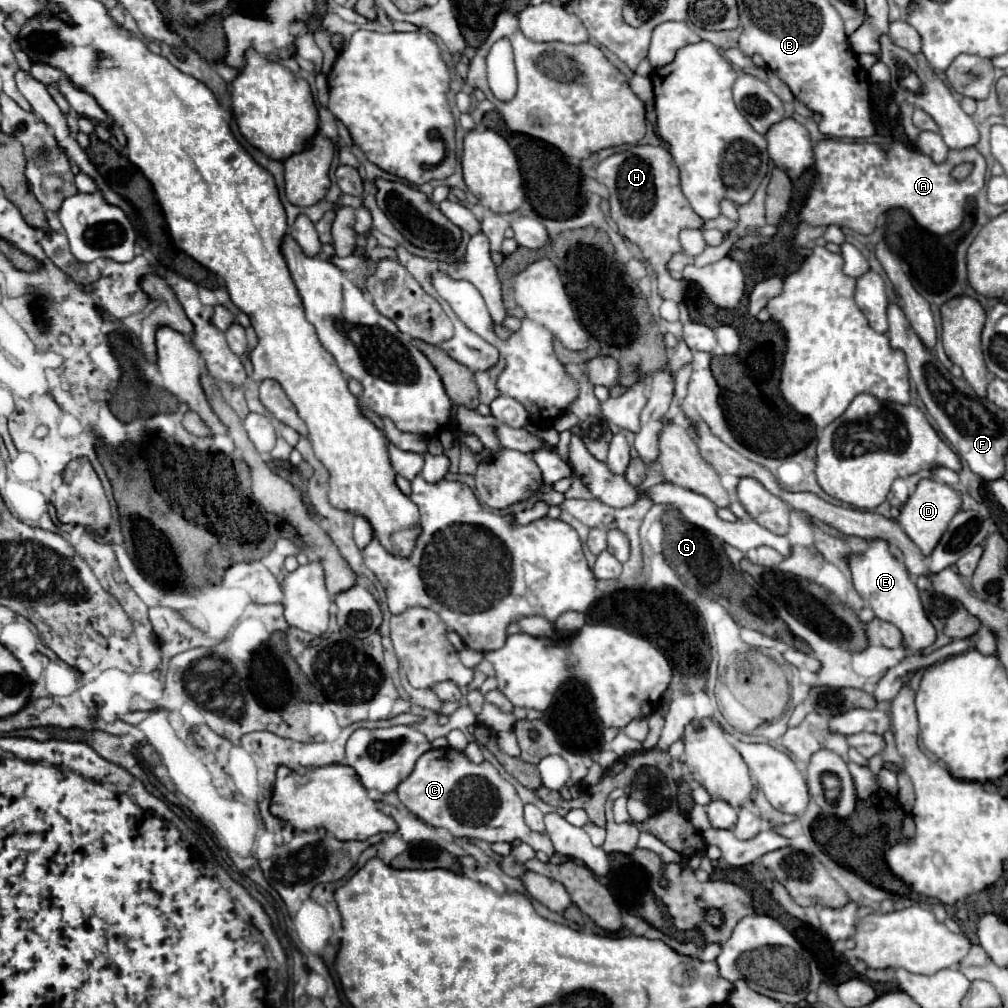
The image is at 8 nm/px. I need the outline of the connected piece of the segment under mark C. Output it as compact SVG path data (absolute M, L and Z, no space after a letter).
M444 747L430 749L418 761L414 771L396 787L400 803L418 819L432 827L442 827L452 837L484 839L488 843L514 839L528 843L534 851L544 851L552 857L554 847L546 833L536 833L524 823L524 803L516 789L500 777L490 761L472 763L462 751Z

